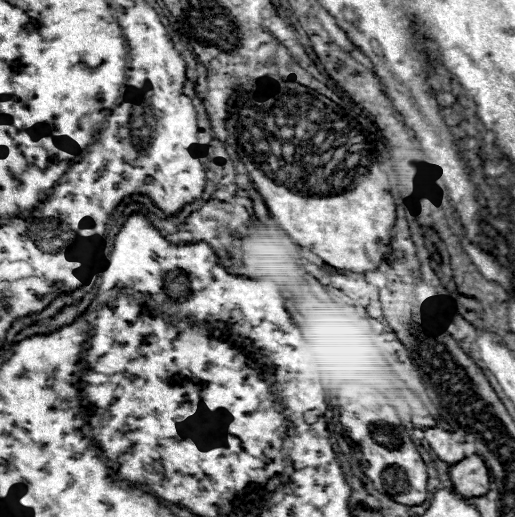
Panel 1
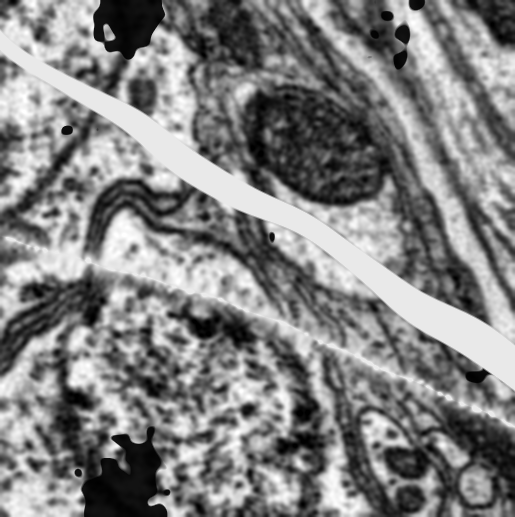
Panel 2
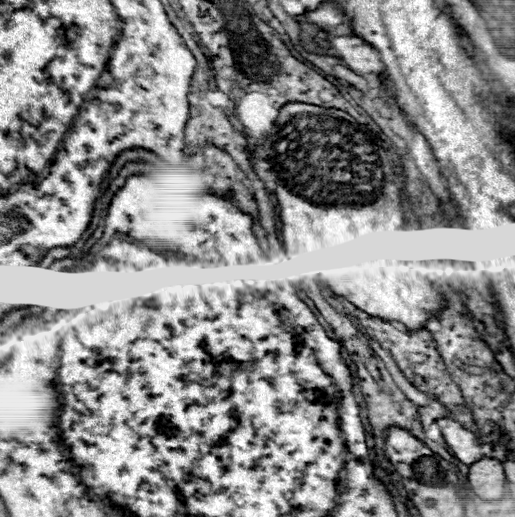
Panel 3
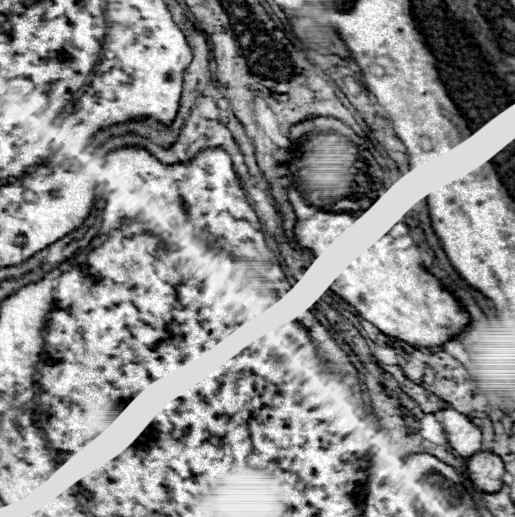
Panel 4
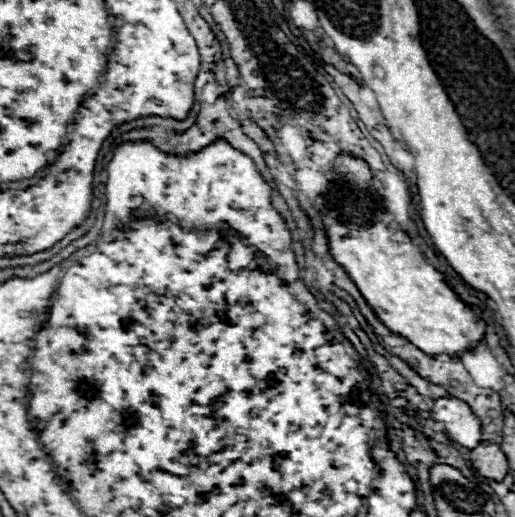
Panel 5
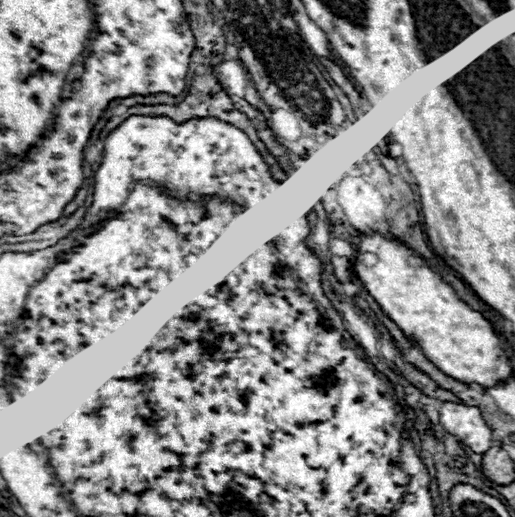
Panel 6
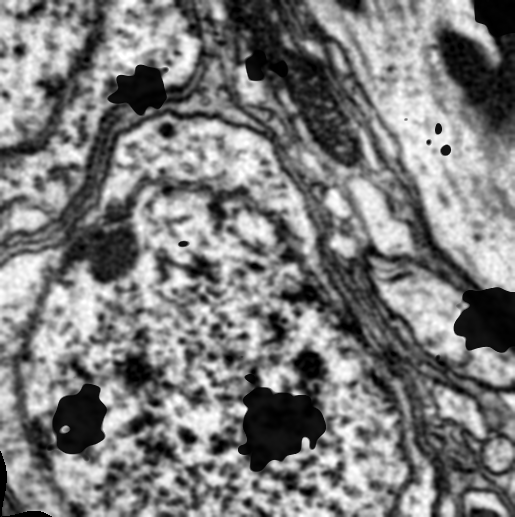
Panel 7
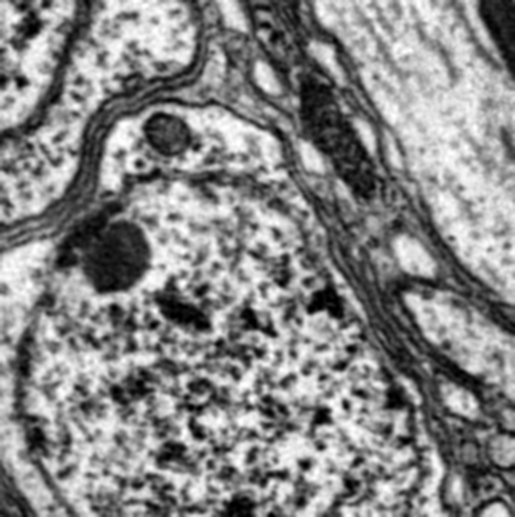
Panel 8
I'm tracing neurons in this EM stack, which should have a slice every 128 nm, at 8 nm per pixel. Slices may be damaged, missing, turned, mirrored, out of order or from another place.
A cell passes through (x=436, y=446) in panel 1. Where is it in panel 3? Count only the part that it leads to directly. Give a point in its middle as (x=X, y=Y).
(x=465, y=448)

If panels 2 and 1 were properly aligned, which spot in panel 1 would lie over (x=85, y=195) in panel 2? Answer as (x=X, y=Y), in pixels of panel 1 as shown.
(x=98, y=188)

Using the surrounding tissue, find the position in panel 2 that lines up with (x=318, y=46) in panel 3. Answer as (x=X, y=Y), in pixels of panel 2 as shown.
(x=318, y=45)

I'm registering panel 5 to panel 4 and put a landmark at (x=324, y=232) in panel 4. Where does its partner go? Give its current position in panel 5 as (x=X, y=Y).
(x=336, y=247)

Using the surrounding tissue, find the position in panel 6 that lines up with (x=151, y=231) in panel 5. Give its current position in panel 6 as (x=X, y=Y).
(x=142, y=219)

